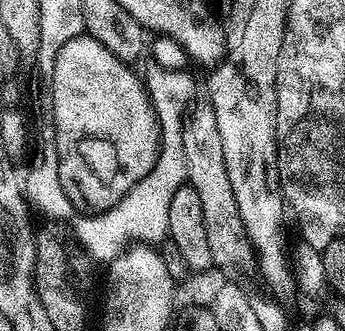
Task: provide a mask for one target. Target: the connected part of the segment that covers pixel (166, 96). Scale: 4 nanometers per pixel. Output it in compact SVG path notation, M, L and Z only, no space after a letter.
M157 65L152 69L148 79L146 75L146 86L152 99L152 108L156 111L156 120L160 122L160 155L154 169L150 169L150 173L146 173L146 177L142 177L142 181L138 181L138 185L134 185L134 189L130 189L130 193L122 197L122 201L118 201L118 205L114 205L109 211L76 213L72 219L71 234L75 242L97 264L111 263L125 247L135 241L144 245L159 244L159 239L163 240L168 233L170 197L174 197L174 193L178 193L178 189L188 183L183 133L186 112L197 98L196 83L188 76L187 70L175 71Z

